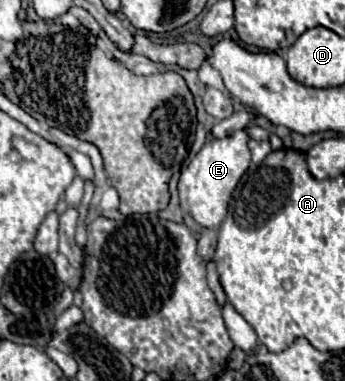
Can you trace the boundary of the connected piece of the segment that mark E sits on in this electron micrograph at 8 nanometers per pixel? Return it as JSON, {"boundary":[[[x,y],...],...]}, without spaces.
{"boundary":[[[240,129],[224,139],[216,139],[206,143],[200,153],[182,169],[178,191],[182,205],[190,211],[190,215],[202,225],[210,229],[218,229],[218,225],[226,217],[226,207],[236,189],[240,177],[246,173],[250,165],[250,149],[248,149],[248,131]]]}

